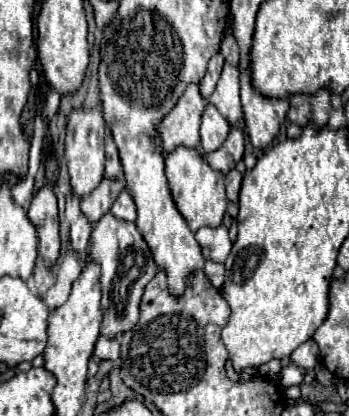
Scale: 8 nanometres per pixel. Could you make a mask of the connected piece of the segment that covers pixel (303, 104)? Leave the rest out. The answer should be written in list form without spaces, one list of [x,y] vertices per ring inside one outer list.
[[[318,90],[316,94],[296,94],[290,96],[290,110],[288,110],[288,120],[298,124],[298,126],[308,126],[314,124],[316,128],[324,128],[328,122],[328,112],[330,112],[330,92],[328,90]]]

